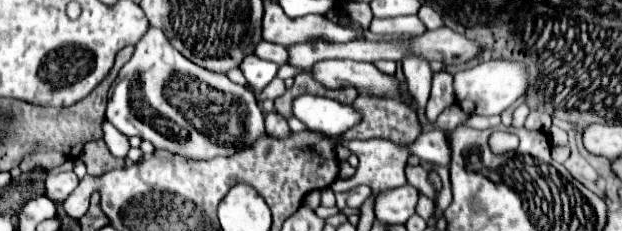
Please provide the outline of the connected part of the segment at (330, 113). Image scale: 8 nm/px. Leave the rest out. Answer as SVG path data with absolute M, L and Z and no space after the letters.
M303 94L303 96L295 98L295 102L293 102L293 114L301 122L305 122L309 130L321 132L321 134L327 134L327 136L339 136L345 130L349 130L349 128L353 128L355 124L361 122L361 114L351 104L341 104L337 100L323 98L323 96L313 96L313 94Z

